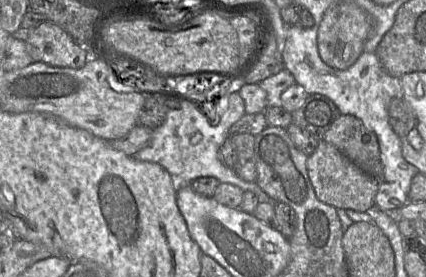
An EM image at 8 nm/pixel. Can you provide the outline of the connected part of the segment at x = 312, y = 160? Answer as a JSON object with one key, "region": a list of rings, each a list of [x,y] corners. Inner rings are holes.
{"region":[[[319,141],[318,147],[307,158],[307,172],[316,197],[339,209],[366,212],[375,207],[380,180],[368,175],[333,145]]]}

